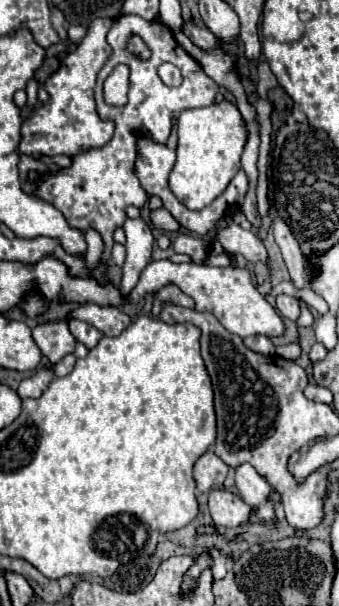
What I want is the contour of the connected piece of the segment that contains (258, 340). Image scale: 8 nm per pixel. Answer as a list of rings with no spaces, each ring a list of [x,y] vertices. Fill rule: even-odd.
[[[246,337],[244,345],[256,353],[262,353],[262,355],[274,353],[274,345],[270,345],[268,337]]]

